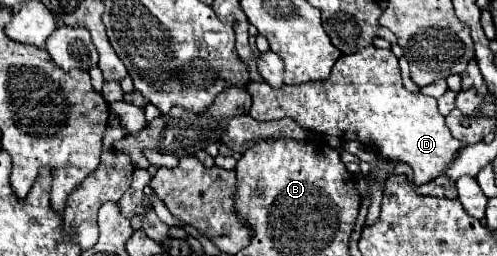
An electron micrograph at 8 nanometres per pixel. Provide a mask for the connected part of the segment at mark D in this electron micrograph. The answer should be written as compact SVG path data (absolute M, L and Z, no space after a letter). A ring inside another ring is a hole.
M367 47L363 51L357 51L353 55L341 55L337 63L333 65L331 77L327 81L313 81L305 85L285 85L281 89L273 89L265 81L249 81L249 87L245 87L253 99L249 115L255 121L273 121L273 119L283 119L291 117L295 119L303 129L323 133L323 135L333 135L343 141L359 141L365 147L371 147L373 151L379 151L381 157L385 159L395 159L407 163L415 173L413 181L417 185L433 181L435 177L441 175L445 165L453 159L453 155L463 147L447 129L445 117L439 115L437 111L437 101L427 95L415 95L409 93L403 83L401 83L401 73L399 73L399 63L395 55L389 49L377 49L377 47Z

